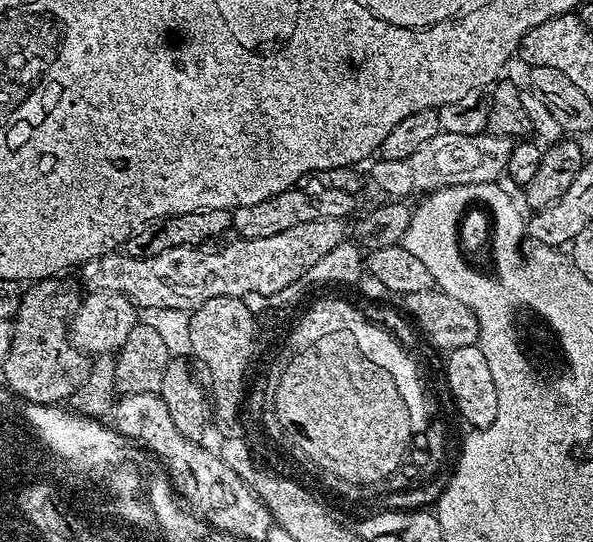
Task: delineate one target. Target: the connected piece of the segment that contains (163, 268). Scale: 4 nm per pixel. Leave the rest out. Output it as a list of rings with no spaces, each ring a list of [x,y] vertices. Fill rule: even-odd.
[[[323,217],[320,221],[300,223],[292,227],[292,231],[280,231],[280,235],[268,235],[268,239],[234,239],[223,253],[209,253],[209,248],[185,245],[172,247],[172,251],[164,251],[152,259],[128,257],[115,251],[105,257],[97,257],[81,266],[80,273],[86,280],[87,290],[103,293],[123,293],[129,297],[139,310],[146,309],[199,309],[208,299],[217,297],[249,298],[251,293],[261,296],[274,296],[284,291],[290,284],[309,271],[310,267],[319,263],[328,251],[332,251],[338,244],[345,242],[348,237],[348,225],[345,220],[337,217]]]

